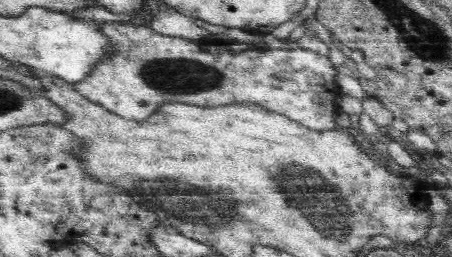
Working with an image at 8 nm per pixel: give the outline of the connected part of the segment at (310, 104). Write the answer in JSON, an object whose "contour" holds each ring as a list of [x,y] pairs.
{"contour":[[[101,22],[97,26],[105,37],[109,37],[109,54],[99,58],[97,66],[93,66],[90,75],[81,82],[73,83],[73,86],[82,97],[101,104],[125,119],[143,122],[149,119],[159,106],[169,102],[185,102],[195,106],[225,106],[226,103],[239,102],[263,106],[267,110],[300,122],[311,130],[339,128],[335,123],[335,114],[338,114],[339,110],[339,106],[335,106],[335,100],[338,100],[341,94],[338,84],[335,84],[335,74],[339,73],[333,70],[327,56],[317,54],[316,51],[305,50],[304,47],[296,49],[250,47],[235,54],[228,48],[215,56],[213,52],[203,50],[197,41],[159,34],[143,22],[140,24]]]}

